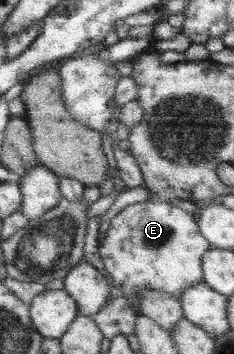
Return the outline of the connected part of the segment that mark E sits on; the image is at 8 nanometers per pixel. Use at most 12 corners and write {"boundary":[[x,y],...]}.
{"boundary":[[176,203],[125,207],[99,253],[137,315],[144,288],[204,282],[212,249]]}

